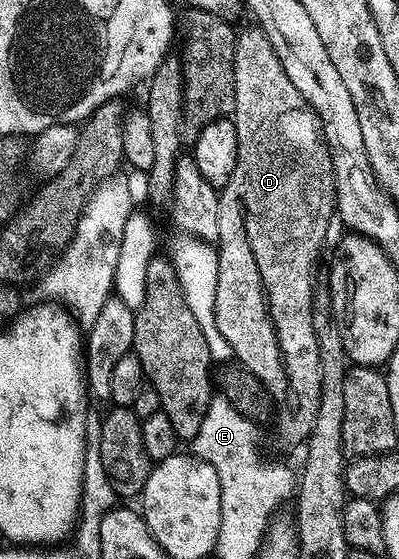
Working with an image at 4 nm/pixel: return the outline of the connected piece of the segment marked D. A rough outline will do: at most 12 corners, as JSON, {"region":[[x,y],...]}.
{"region":[[260,27],[235,51],[215,323],[307,441],[313,267],[337,208],[317,112]]}

